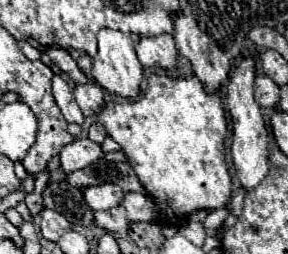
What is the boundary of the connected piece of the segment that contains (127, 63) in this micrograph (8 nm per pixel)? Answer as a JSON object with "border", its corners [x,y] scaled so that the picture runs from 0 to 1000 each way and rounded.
{"border":[[[351,114],[337,130],[344,201],[323,224],[323,303],[378,366],[420,382],[476,382],[497,264],[476,240],[462,161],[441,130]]]}

